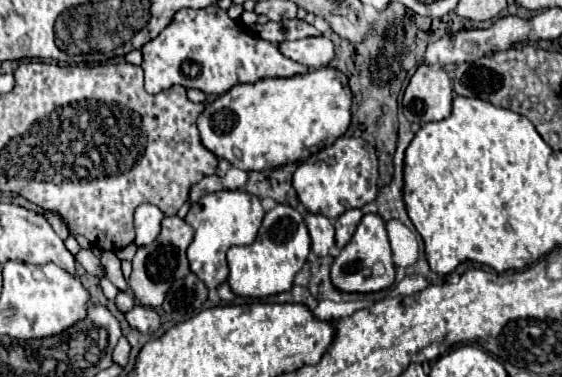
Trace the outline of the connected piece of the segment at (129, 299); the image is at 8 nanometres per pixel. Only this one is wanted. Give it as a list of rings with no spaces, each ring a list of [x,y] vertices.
[[[119,292],[117,298],[115,298],[115,306],[117,306],[119,312],[127,314],[127,312],[135,306],[135,298],[133,298],[133,294],[131,294],[131,292]]]

